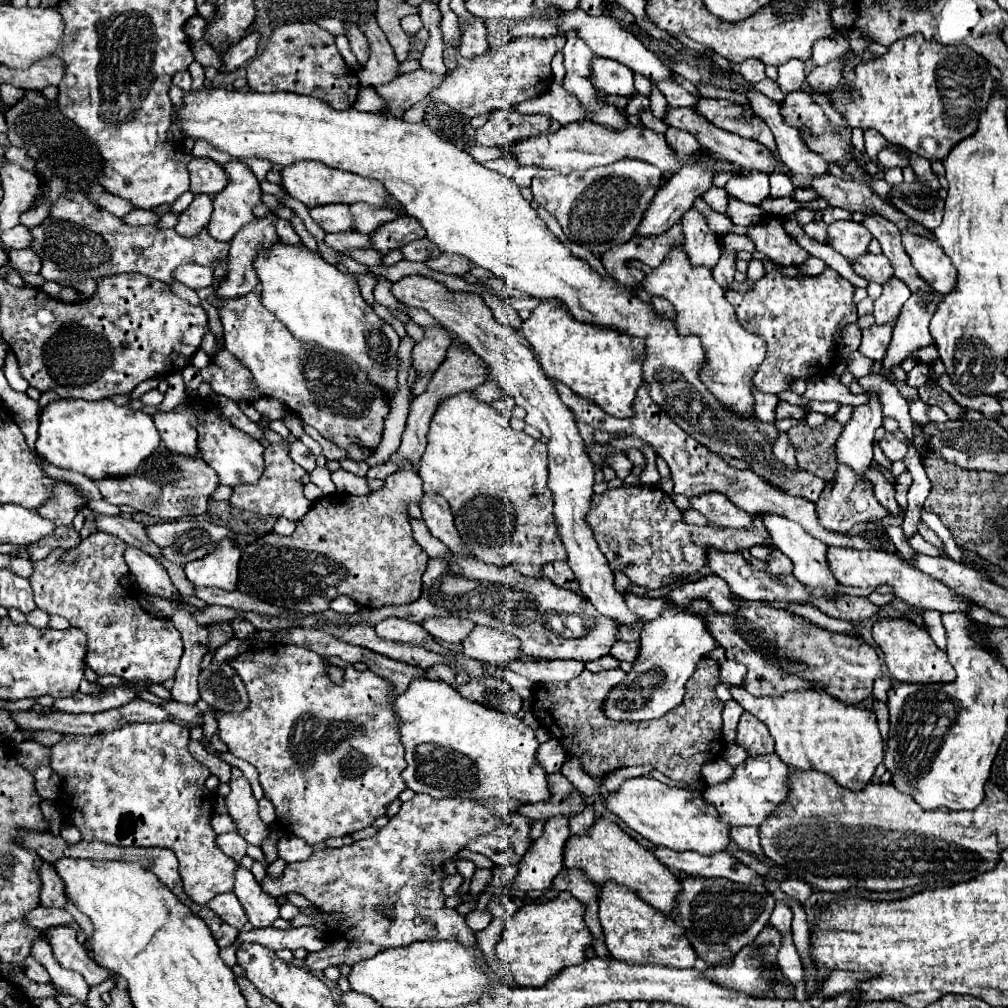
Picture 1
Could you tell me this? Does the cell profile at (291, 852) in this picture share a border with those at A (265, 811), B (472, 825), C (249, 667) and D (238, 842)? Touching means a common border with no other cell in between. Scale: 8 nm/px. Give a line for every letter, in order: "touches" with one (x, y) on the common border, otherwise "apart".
A: apart
B: touches (303, 860)
C: touches (298, 837)
D: apart

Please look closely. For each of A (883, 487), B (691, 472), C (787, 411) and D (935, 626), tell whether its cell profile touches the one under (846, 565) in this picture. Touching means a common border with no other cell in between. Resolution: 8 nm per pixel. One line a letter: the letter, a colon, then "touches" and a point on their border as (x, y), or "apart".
A: apart
B: touches (849, 547)
C: apart
D: touches (932, 610)

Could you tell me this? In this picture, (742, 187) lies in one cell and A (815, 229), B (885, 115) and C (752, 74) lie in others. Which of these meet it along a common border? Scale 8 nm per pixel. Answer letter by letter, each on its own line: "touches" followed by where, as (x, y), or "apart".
A: apart
B: apart
C: apart

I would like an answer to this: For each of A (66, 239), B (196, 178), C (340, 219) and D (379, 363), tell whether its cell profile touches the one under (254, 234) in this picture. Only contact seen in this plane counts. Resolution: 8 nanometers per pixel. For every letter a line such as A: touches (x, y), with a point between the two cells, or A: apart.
A: touches (228, 250)
B: apart
C: apart
D: touches (255, 260)

